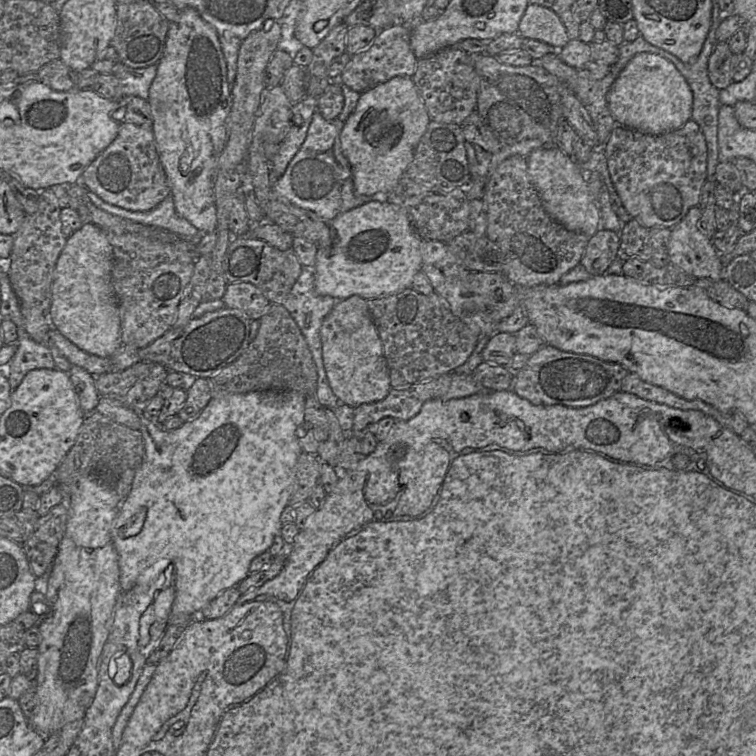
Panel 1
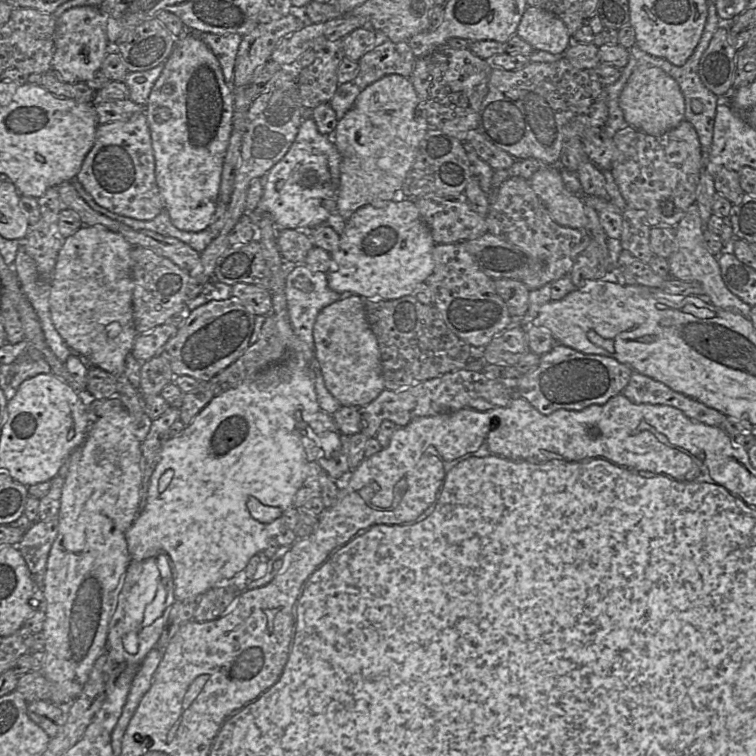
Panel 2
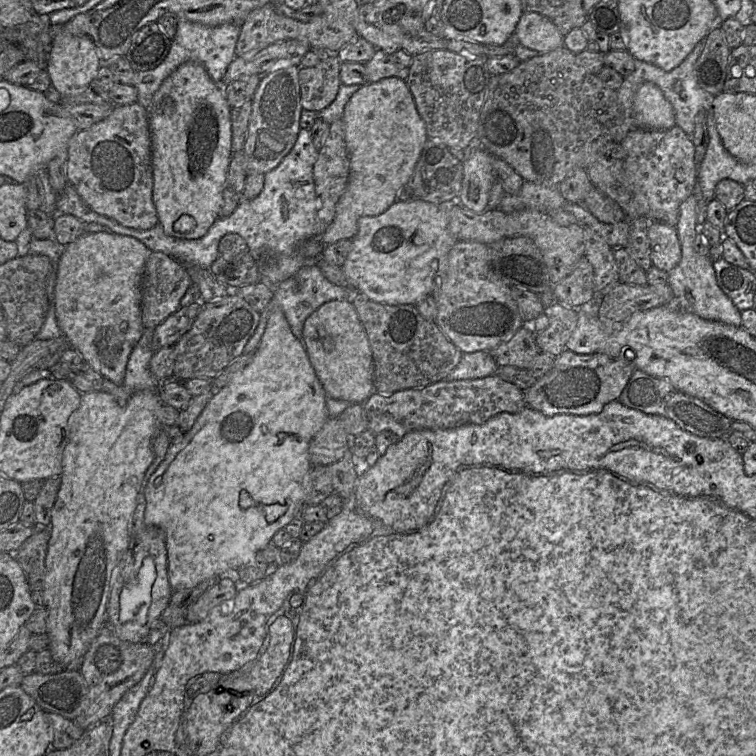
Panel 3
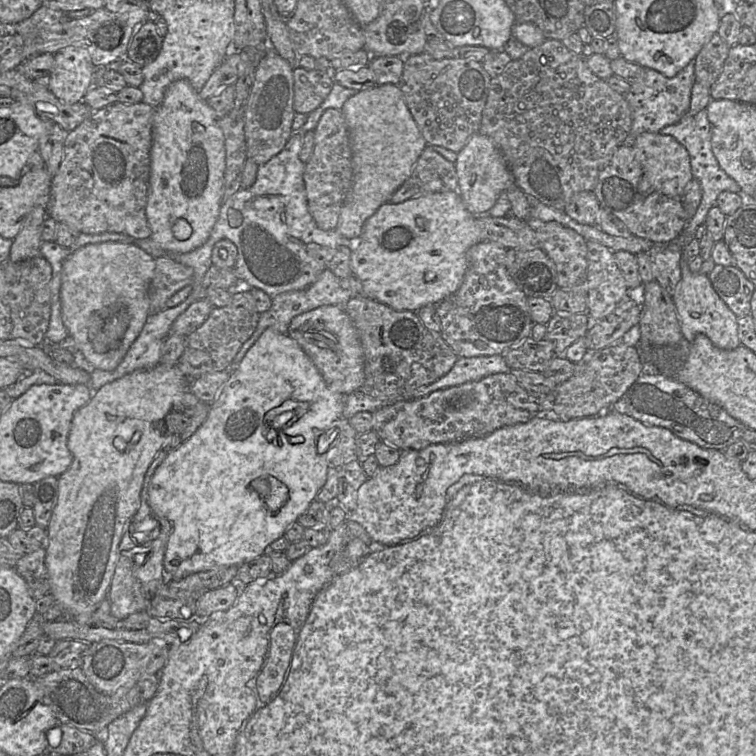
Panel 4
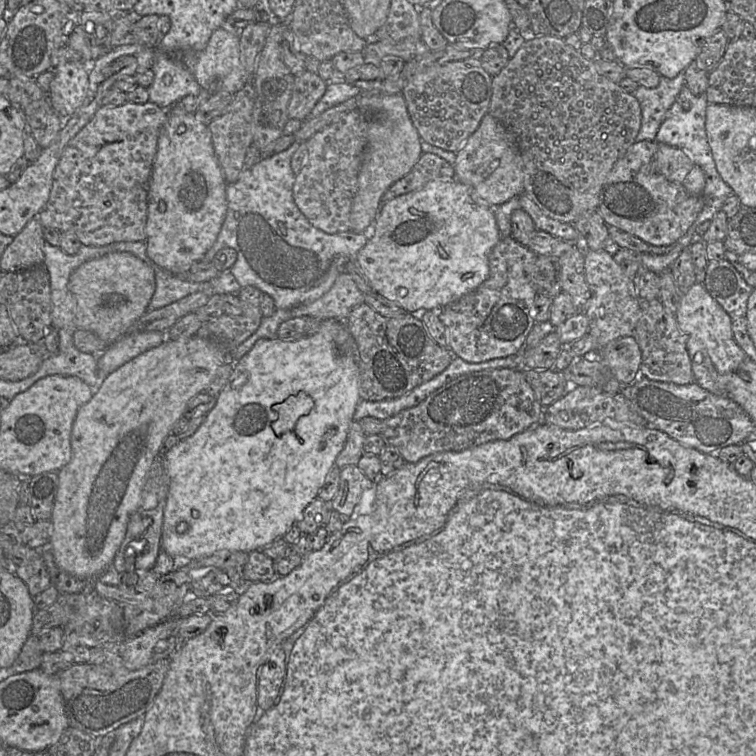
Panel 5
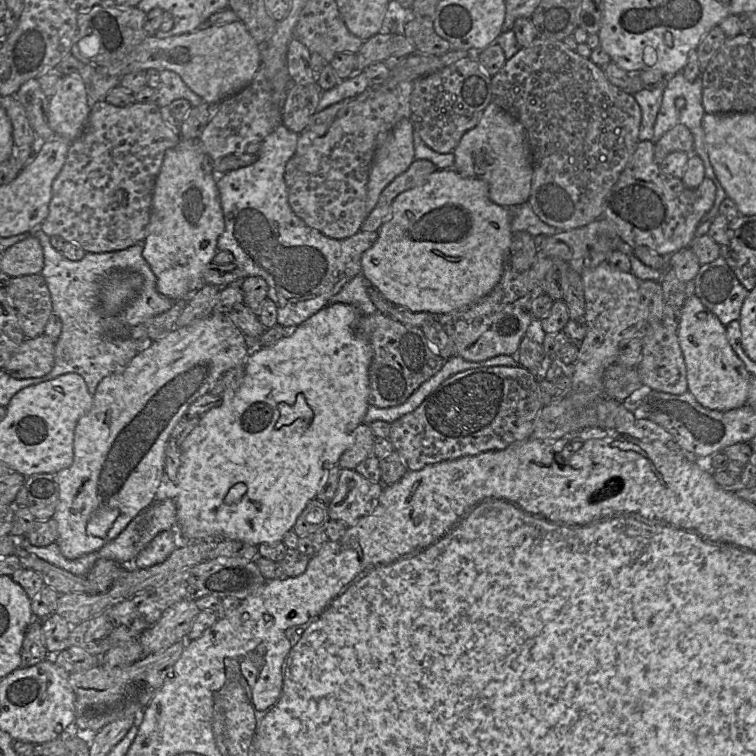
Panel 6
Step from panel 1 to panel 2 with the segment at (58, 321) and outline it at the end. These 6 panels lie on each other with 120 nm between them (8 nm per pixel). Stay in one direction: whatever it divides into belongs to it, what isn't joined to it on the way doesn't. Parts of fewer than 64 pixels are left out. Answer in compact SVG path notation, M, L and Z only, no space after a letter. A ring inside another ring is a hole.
M83 225L76 233L64 239L54 272L50 293L52 322L70 349L79 352L88 362L117 378L117 394L124 407L134 416L144 413L144 397L125 376L126 357L139 335L133 316L133 279L131 250L133 246L119 233L103 226Z

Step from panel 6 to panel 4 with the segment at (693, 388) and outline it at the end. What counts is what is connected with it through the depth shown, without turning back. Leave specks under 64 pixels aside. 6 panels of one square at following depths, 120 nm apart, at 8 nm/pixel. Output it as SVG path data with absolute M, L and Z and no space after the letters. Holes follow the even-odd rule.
M681 255L681 280L676 286L673 302L681 324L684 339L692 342L697 335L706 335L723 350L733 350L741 345L738 333L738 317L717 294L708 275L692 272Z

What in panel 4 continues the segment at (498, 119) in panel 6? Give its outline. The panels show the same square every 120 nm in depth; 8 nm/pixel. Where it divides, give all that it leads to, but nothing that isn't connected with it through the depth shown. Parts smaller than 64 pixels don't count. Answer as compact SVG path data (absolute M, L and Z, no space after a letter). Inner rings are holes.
M480 132L473 134L457 155L454 164L458 176L458 190L465 206L473 215L489 214L488 211L495 205L499 195L515 184L504 157L494 142Z

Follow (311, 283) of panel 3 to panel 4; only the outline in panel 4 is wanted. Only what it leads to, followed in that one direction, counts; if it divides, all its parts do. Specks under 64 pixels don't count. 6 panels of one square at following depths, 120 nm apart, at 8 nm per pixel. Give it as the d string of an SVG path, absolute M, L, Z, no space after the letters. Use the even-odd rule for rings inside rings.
M326 268L318 277L318 279L310 285L308 288L298 291L284 292L272 299L272 305L270 309L266 312L260 314L260 319L257 328L253 335L242 345L241 349L235 356L232 366L237 366L248 350L255 344L259 339L261 334L268 328L273 328L281 334L288 334L288 328L291 320L307 311L314 310L316 308L335 305L339 307L345 307L349 300L351 299L351 294L349 291L342 288L340 285L340 278L338 278L332 271Z

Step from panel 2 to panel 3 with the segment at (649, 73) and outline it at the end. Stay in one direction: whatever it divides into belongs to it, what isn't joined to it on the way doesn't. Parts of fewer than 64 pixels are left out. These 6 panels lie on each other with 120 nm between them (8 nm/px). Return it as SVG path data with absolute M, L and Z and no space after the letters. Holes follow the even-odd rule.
M652 82L643 83L633 100L637 127L653 130L668 130L676 125L675 112L661 89Z

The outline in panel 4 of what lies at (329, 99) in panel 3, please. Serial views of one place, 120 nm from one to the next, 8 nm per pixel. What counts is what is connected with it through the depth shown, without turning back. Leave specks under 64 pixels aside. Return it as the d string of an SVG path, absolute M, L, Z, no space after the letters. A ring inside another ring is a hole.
M294 68L294 111L308 115L327 98L334 84L334 77L317 68Z

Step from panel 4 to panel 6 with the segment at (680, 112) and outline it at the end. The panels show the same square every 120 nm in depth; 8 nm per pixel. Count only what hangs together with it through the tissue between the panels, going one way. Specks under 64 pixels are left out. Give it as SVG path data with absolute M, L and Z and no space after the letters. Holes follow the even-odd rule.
M665 78L656 89L642 89L633 95L641 108L639 141L652 141L654 124L661 107L663 93L667 82L668 79Z

